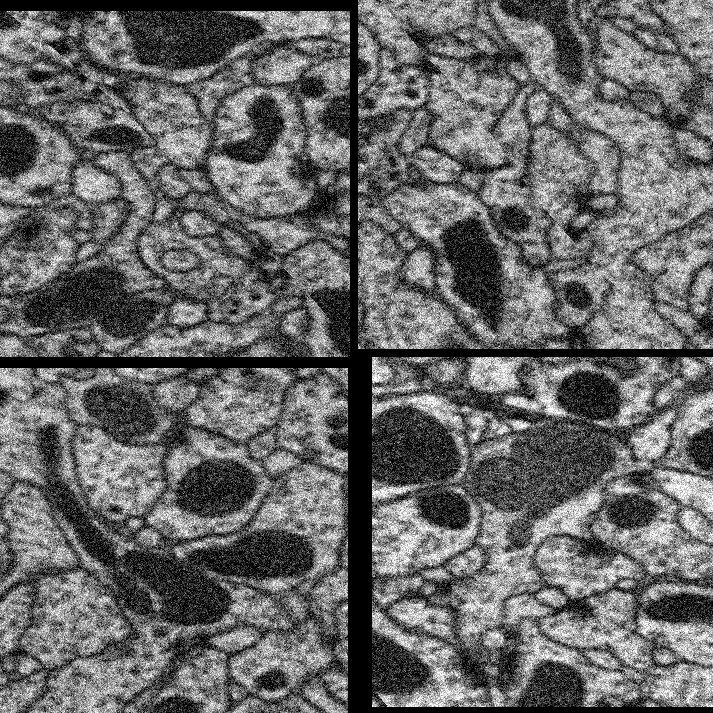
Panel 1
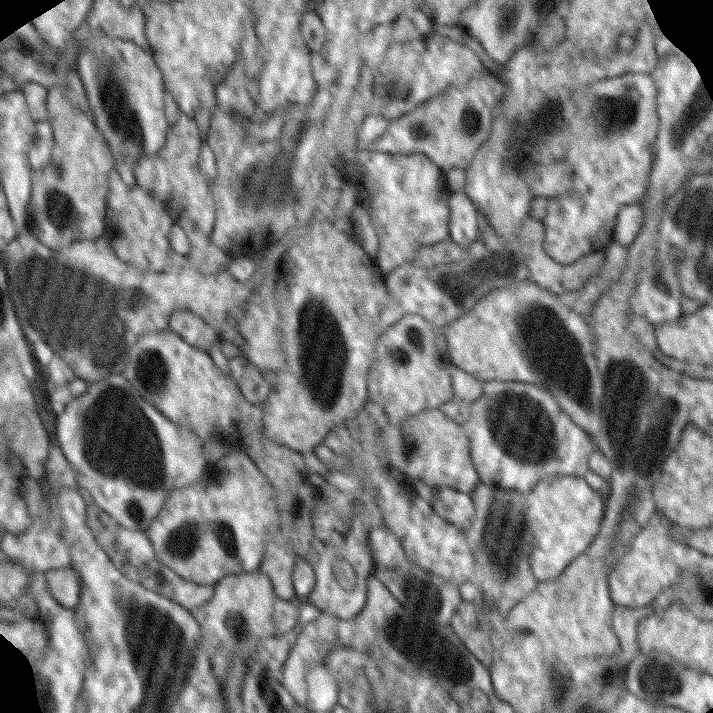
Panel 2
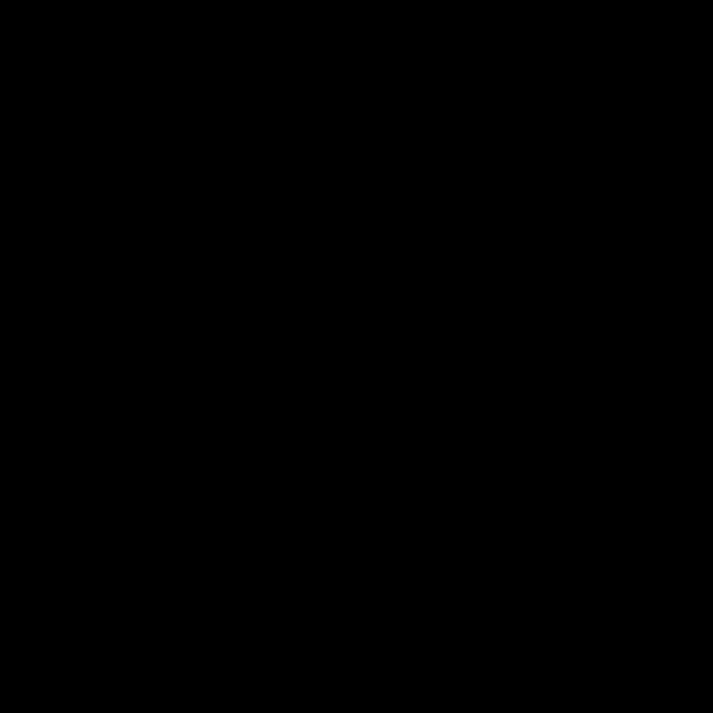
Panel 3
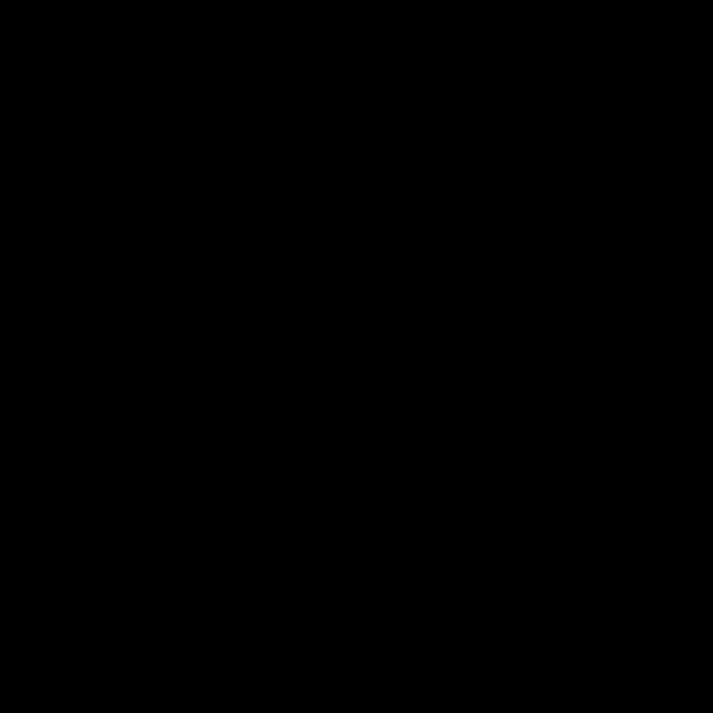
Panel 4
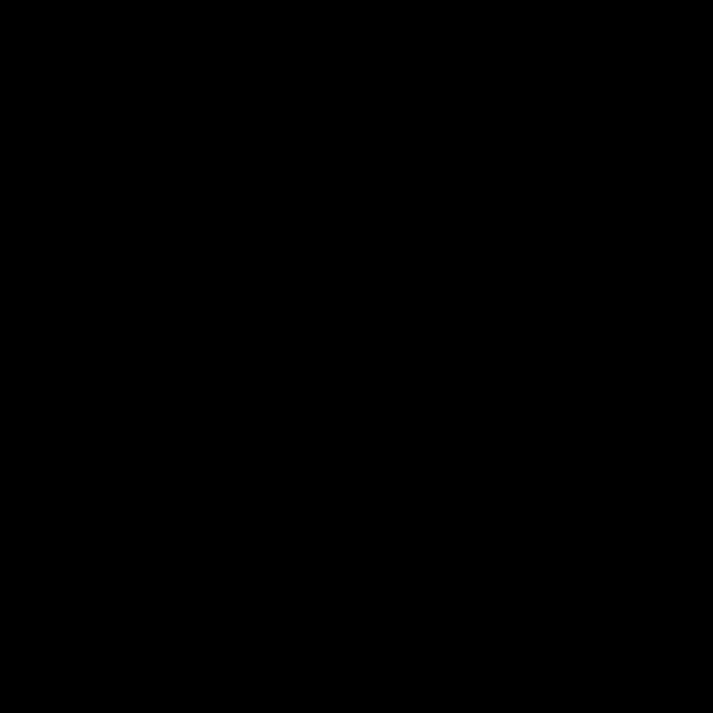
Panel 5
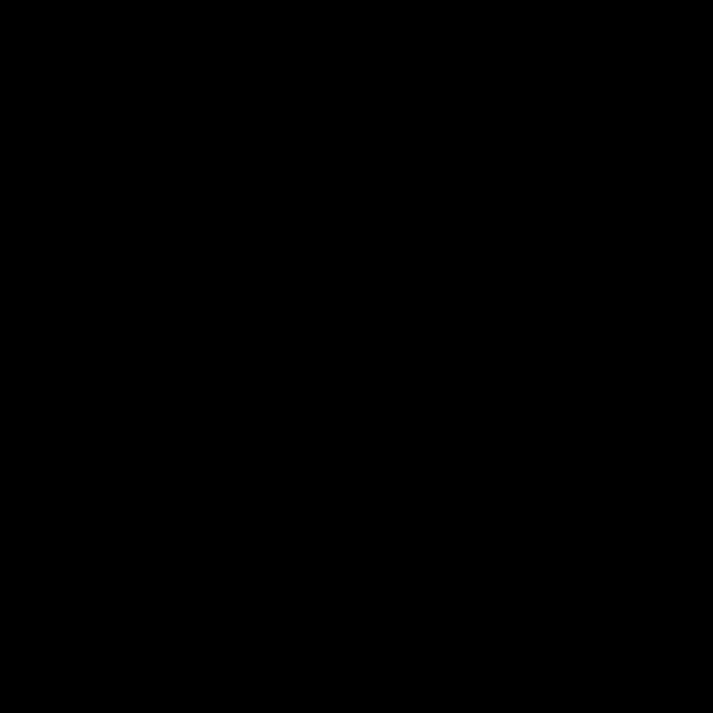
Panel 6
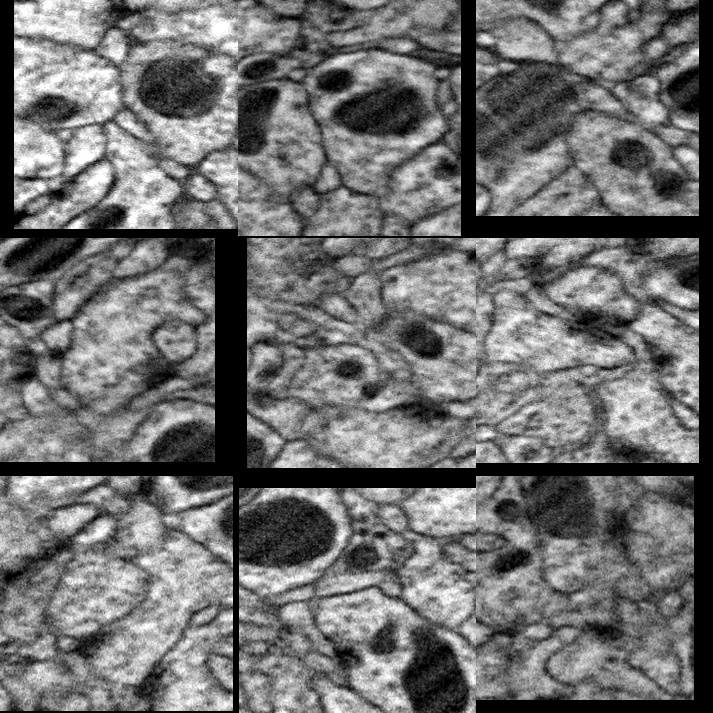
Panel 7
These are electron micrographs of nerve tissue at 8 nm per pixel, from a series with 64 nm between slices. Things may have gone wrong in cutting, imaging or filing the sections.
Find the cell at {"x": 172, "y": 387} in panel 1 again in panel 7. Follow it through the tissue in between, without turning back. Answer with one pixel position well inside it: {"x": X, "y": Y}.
{"x": 177, "y": 339}

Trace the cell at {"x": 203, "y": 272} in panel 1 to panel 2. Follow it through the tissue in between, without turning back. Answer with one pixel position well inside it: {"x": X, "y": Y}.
{"x": 340, "y": 531}

